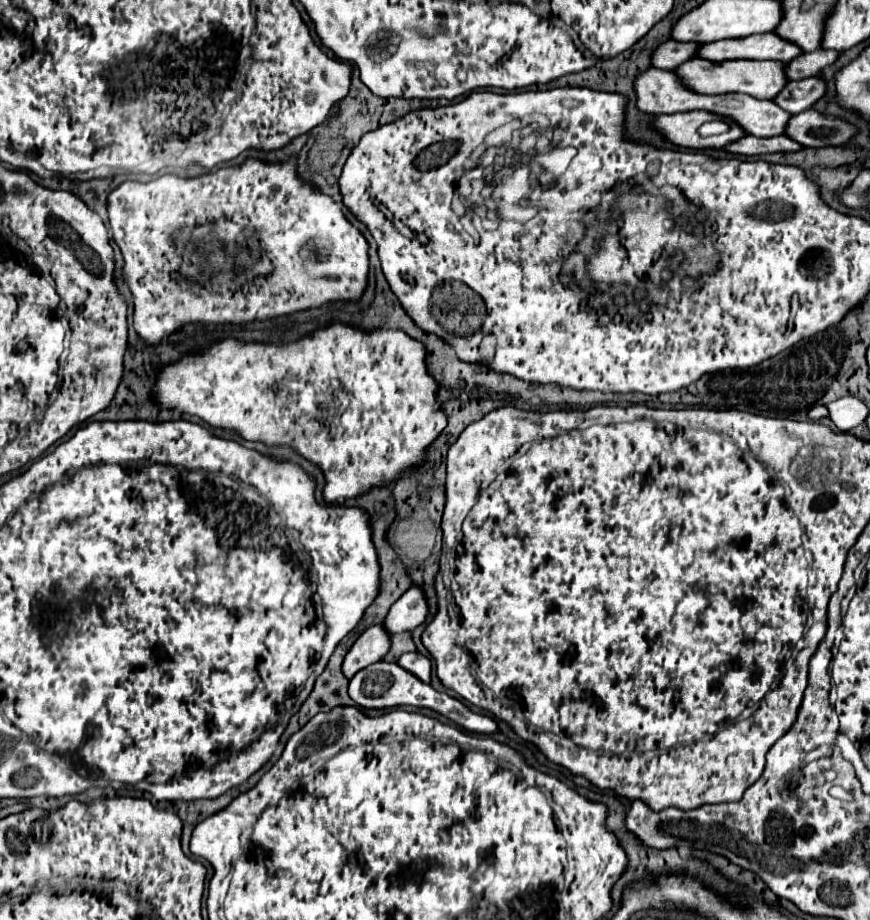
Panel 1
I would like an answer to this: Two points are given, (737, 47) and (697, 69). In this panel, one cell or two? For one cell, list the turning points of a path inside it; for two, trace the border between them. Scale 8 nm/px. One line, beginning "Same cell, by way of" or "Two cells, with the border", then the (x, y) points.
Two cells, with the border (696, 56), (710, 62), (717, 63), (727, 62), (728, 60), (742, 59), (757, 61), (773, 60), (780, 61), (786, 64)

